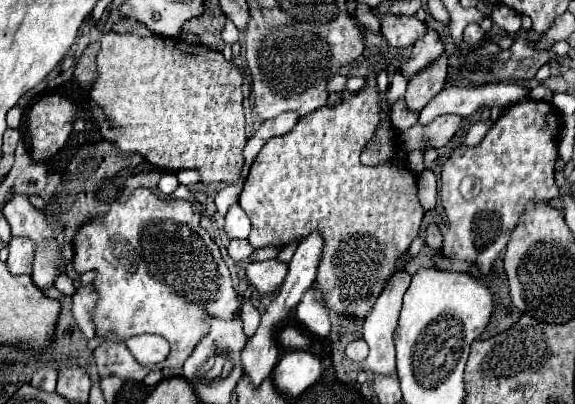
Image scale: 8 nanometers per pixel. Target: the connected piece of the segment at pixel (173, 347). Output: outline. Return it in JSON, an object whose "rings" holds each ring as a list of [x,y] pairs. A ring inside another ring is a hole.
{"rings":[[[146,188],[134,190],[126,200],[114,200],[110,204],[110,212],[104,216],[96,216],[82,224],[74,236],[74,270],[84,274],[88,270],[96,272],[92,286],[96,290],[96,306],[92,314],[92,322],[96,326],[98,348],[94,350],[94,362],[98,366],[98,374],[118,376],[122,380],[142,380],[152,370],[176,368],[182,366],[190,356],[194,346],[202,336],[206,336],[208,326],[202,322],[204,316],[232,318],[232,314],[240,312],[242,302],[232,286],[232,278],[228,266],[224,264],[216,242],[210,234],[200,226],[200,216],[190,208],[186,200],[166,202]],[[108,334],[116,334],[118,340],[110,340]],[[136,334],[160,334],[170,344],[170,354],[164,362],[142,366],[130,354],[126,340]]]}

